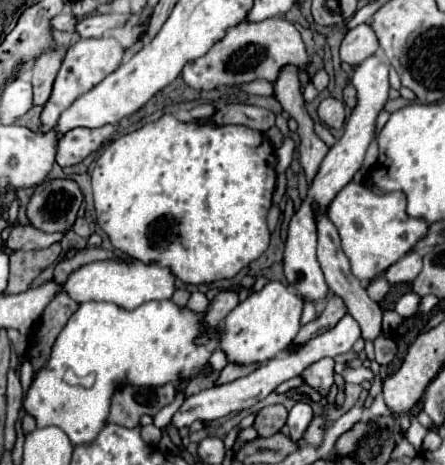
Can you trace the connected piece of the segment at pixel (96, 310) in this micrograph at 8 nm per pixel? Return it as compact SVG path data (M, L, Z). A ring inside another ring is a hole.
M171 299L149 301L137 307L135 311L127 311L113 303L81 303L79 309L71 315L67 325L63 327L63 331L59 333L47 363L35 373L23 399L25 413L29 413L35 419L39 429L55 425L65 431L65 435L71 439L73 445L89 445L105 427L113 393L123 389L125 385L163 387L167 383L173 383L175 387L179 387L185 379L213 373L213 369L209 367L209 357L217 347L221 329L209 329L205 325L205 313L207 311L195 313L187 305L177 307ZM199 335L207 335L209 343L207 345L195 343ZM67 369L73 369L73 373L95 373L93 387L85 389L65 383L63 375Z

